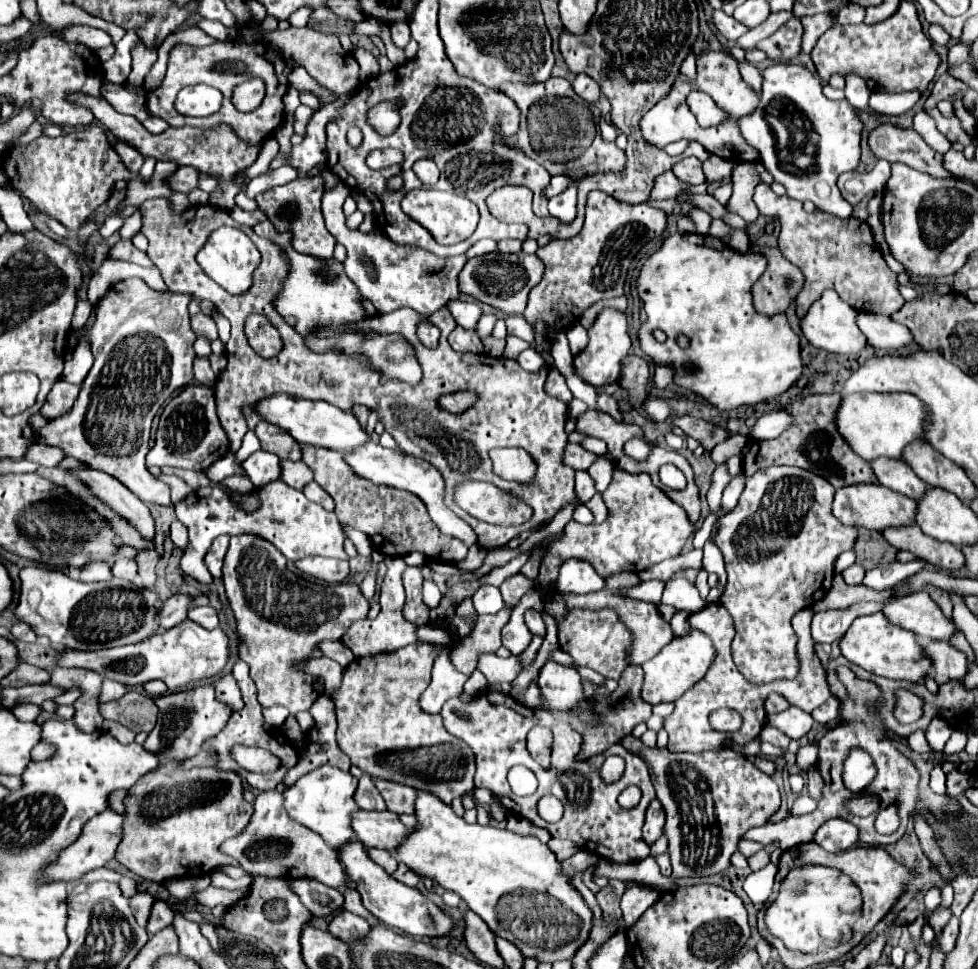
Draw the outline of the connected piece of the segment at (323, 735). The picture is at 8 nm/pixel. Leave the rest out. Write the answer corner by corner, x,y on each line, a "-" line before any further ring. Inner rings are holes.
322,694
312,704
310,714
314,718
314,726
310,728
310,744
300,752
298,766
290,768
284,776
284,784
290,786
298,776
304,776
312,768
318,768
322,764
332,764
342,770
350,770
350,760
342,754
342,750
336,746
336,716
334,716
334,704
332,700

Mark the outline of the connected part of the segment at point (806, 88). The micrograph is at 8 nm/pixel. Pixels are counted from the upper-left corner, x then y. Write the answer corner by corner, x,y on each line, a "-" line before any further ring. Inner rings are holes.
776,62
770,64
762,72
762,96
756,106
756,110
748,116
738,118
738,128
744,136
744,140
760,152
760,162
764,168
772,174
776,182
780,182
786,188
788,198
800,200
800,202
814,202
818,210
830,212
838,218
848,218
852,214
852,206
842,198
840,190
836,188
836,178
842,172
854,170
860,160
860,140
864,122
860,114
852,108
852,104
844,100
828,100
822,94
822,86
818,78
810,70
798,64
788,62

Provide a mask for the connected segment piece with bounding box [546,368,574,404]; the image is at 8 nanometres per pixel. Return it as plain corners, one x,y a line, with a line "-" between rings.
552,368
552,370
548,372
548,378
546,378
546,392
548,392
550,396
554,396
554,398
560,398
560,400
566,402
566,404
574,398
572,392
570,392
570,388
566,386
564,376
560,376
560,372
558,372
556,368

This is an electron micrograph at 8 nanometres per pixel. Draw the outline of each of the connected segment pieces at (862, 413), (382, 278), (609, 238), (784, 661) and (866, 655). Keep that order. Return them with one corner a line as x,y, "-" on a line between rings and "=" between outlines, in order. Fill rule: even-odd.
842,394
834,414
834,426
844,442
864,460
874,456
900,458
902,448
916,438
924,438
924,404
912,394
=
342,182
332,186
322,196
322,214
326,220
326,228
336,240
348,250
348,256
344,260
346,274
364,298
368,298
378,312
392,312
402,306
414,308
416,312
428,316
440,308
444,308
450,300
456,300
460,296
458,290
458,274
462,272
466,264
466,256
454,256
454,258
438,258
436,254
418,248
418,246
404,246
388,240
382,232
362,234
360,230
350,230
346,226
346,216
342,212
342,204
346,196
350,194
350,188
=
590,192
582,230
568,240
554,238
536,252
546,270
540,284
534,286
528,296
524,320
528,320
532,326
536,320
544,320
546,332
534,332
534,348
548,344
560,328
570,328
570,324
574,324
594,302
622,296
632,258
648,240
660,236
664,226
666,214
658,208
652,208
650,204
630,206
614,200
604,192
=
772,466
756,472
746,480
746,488
738,500
738,506
720,518
716,544
724,554
728,584
720,598
720,604
734,618
736,636
732,642
732,656
738,670
756,684
764,684
776,678
794,678
798,672
796,660
796,636
790,626
790,618
826,596
834,576
836,558
854,548
856,530
844,526
830,512
834,488
828,480
814,472
806,472
796,466
=
880,612
856,618
840,640
840,652
848,662
892,680
922,682
930,670
930,662
924,658
916,636
898,626
890,626
890,622

